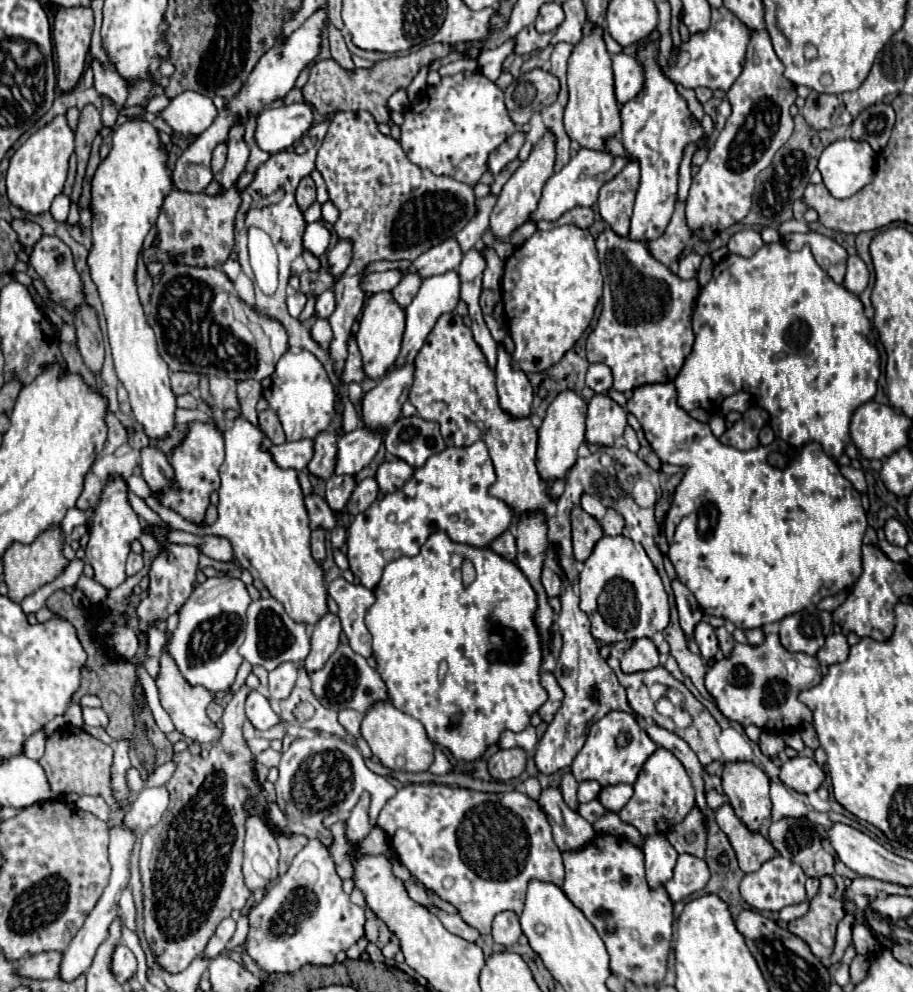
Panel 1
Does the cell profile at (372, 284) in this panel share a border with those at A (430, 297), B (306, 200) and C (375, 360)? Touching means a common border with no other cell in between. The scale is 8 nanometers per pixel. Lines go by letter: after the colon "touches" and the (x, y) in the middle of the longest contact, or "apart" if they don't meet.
A: apart
B: apart
C: touches (382, 292)

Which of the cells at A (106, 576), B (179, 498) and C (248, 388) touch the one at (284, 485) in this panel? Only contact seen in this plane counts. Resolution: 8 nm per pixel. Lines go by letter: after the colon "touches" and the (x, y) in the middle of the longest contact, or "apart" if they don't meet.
A: touches (126, 484)
B: touches (177, 512)
C: touches (247, 419)

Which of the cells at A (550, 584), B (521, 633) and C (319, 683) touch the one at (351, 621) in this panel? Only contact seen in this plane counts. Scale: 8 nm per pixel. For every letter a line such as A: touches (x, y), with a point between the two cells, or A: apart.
A: apart
B: touches (367, 625)
C: touches (355, 651)

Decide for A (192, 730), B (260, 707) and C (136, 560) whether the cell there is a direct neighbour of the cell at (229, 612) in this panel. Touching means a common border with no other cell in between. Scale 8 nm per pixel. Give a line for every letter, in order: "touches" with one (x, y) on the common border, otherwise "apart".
A: touches (183, 677)
B: apart
C: apart

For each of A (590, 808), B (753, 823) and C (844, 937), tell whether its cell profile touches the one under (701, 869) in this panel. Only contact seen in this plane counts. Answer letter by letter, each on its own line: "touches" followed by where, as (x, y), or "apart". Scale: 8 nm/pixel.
A: apart
B: apart
C: apart

